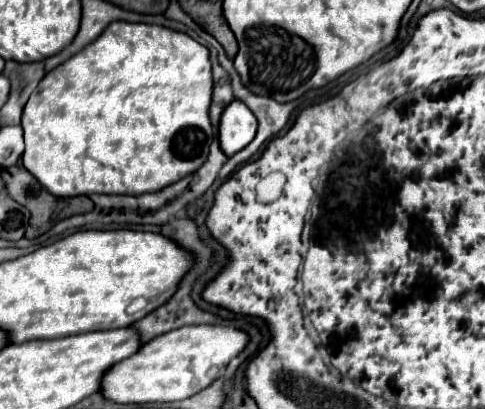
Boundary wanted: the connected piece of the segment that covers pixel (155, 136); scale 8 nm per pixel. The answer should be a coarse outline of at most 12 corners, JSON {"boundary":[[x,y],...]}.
{"boundary":[[112,22],[22,112],[54,196],[206,160],[210,50]]}

